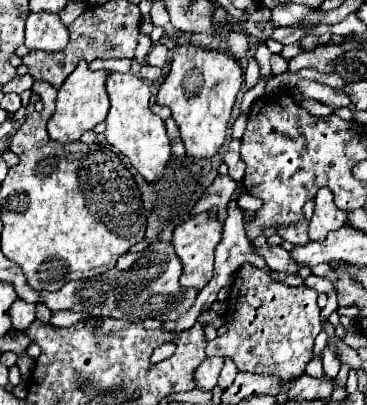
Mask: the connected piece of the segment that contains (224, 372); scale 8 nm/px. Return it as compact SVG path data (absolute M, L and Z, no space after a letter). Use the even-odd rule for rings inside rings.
M225 357L223 369L221 369L221 373L219 373L219 387L221 387L221 389L227 389L227 387L233 383L235 375L237 375L237 367L233 365L233 361L231 361L229 357Z

